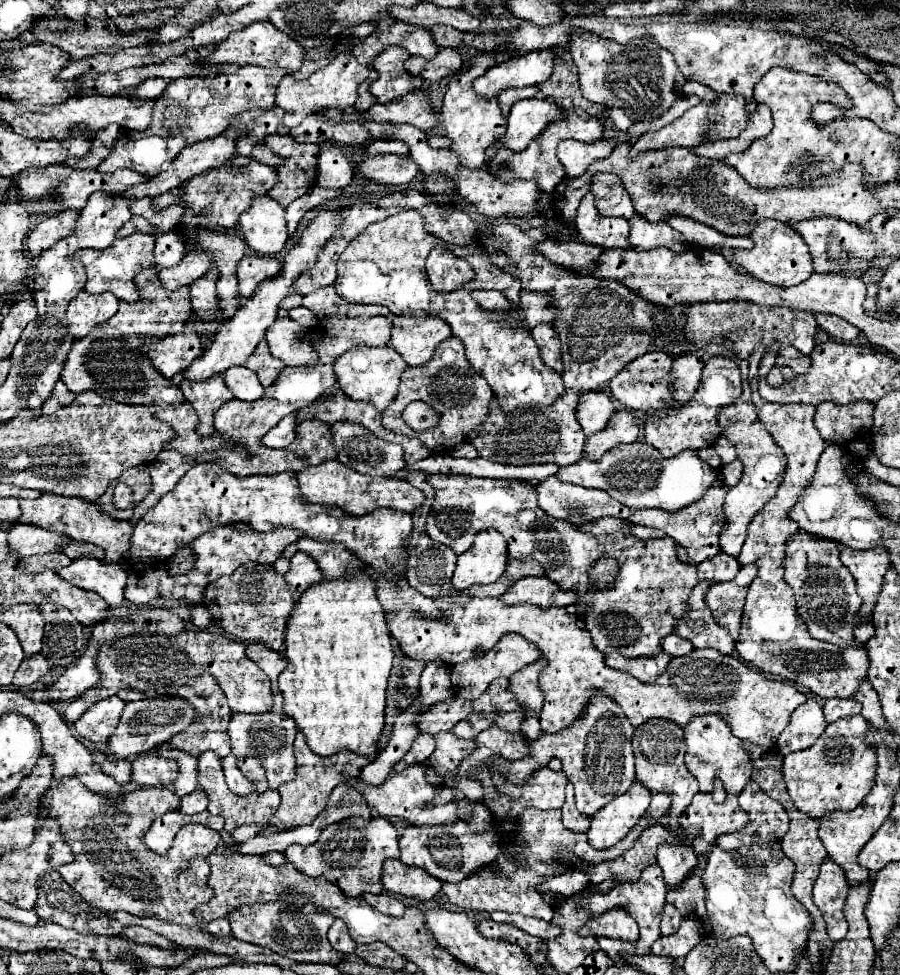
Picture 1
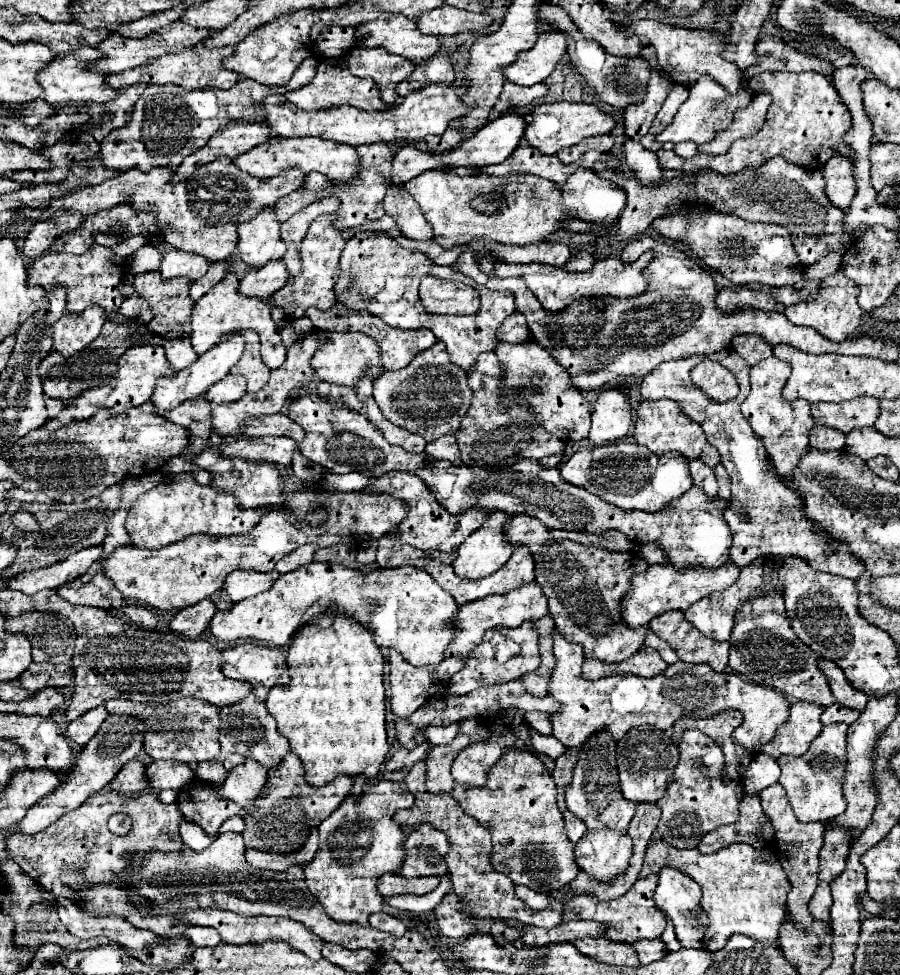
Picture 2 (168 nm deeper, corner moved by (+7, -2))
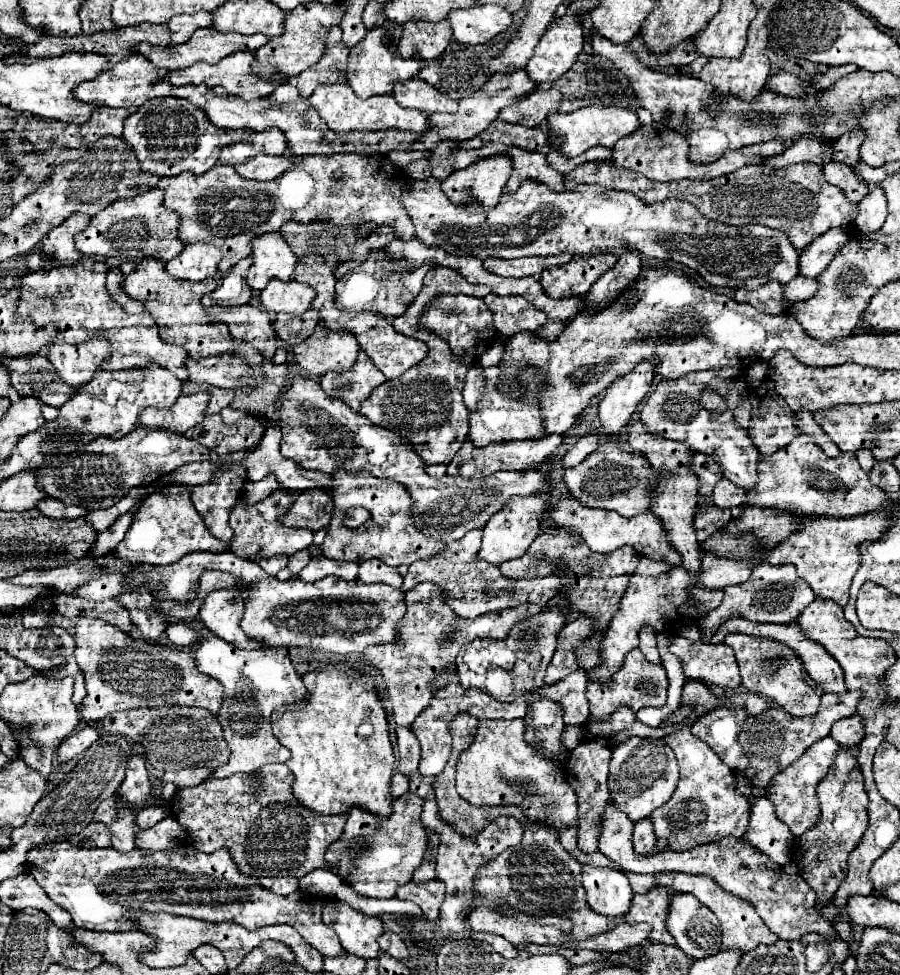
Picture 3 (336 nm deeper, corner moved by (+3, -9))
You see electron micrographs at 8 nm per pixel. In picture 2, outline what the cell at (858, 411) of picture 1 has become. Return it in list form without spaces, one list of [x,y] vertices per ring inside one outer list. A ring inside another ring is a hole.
[[[854,398],[838,404],[830,404],[830,402],[812,404],[812,416],[816,424],[836,428],[844,434],[848,434],[854,428],[874,426],[878,414],[880,408],[876,398]]]

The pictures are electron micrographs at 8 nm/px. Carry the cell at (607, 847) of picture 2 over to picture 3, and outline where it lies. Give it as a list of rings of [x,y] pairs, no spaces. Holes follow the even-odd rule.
[[[582,867],[582,887],[586,889],[588,907],[594,913],[600,913],[604,917],[622,917],[630,909],[632,891],[628,887],[628,879],[622,871],[608,869],[608,867]]]

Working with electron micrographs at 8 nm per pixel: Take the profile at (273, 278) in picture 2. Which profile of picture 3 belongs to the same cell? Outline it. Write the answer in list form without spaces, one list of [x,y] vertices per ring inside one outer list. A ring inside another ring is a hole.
[[[272,279],[272,283],[268,283],[268,287],[260,293],[260,303],[266,311],[302,315],[304,311],[310,309],[314,297],[316,291],[304,283],[298,281],[280,283],[278,279]]]

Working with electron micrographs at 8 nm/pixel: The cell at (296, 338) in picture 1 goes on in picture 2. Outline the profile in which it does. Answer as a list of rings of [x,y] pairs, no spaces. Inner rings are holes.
[[[226,274],[222,282],[218,282],[208,294],[204,294],[192,308],[192,334],[190,342],[196,350],[196,354],[204,354],[212,344],[220,342],[226,334],[238,330],[238,328],[250,328],[260,336],[262,342],[262,360],[268,368],[280,368],[286,360],[286,346],[282,344],[282,338],[276,330],[276,324],[270,320],[270,308],[258,297],[240,296],[238,292],[238,278],[236,274]]]

